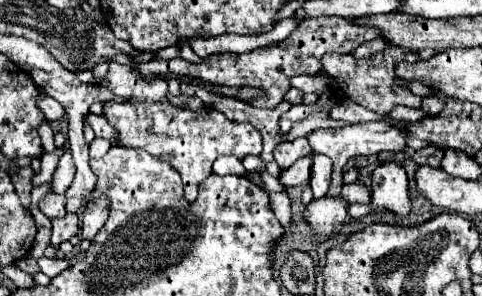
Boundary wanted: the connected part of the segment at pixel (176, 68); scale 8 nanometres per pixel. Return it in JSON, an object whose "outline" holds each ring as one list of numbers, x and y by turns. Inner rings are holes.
{"outline":[[329,16,329,18,305,18,297,24,297,28,283,42,279,42,275,46,267,46,267,50,259,48,259,50,251,50,251,52,243,52,243,54,231,54,231,52,211,54,211,56,203,58,201,62,187,62,187,60,181,60,181,58,135,62,135,68,145,76,149,76,149,74,175,74,175,76,199,78,199,80,203,80,207,84,215,84,215,86,259,88,259,90,263,90,263,96,249,100,249,104,257,106,257,108,273,110,283,100,287,90,291,88,289,80,293,76,315,74,315,72,319,72,321,58,327,52,351,52,359,44,373,40,373,38,379,38,379,30,355,26,347,18,333,18,333,16]]}

